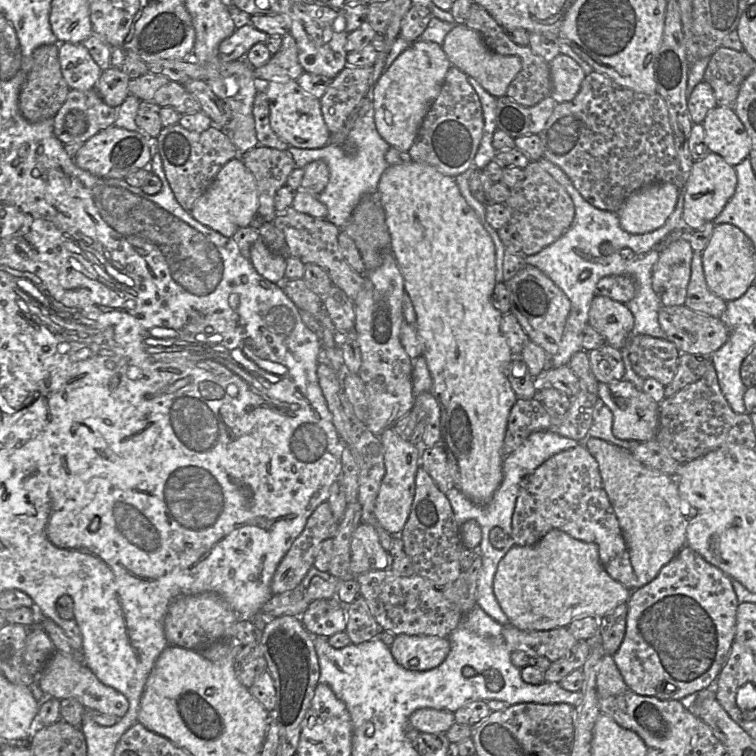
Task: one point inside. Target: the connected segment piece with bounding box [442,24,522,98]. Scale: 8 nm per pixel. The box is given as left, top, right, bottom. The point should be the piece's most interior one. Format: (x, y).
(465, 48)

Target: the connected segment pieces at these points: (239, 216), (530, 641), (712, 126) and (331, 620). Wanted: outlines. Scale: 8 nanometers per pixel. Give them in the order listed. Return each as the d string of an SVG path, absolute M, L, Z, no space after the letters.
M238 156L220 169L209 188L193 205L190 214L199 223L231 238L239 228L250 227L257 210L258 190L254 176Z
M507 625L503 627L502 635L511 652L523 651L530 657L545 656L551 662L565 657L578 644L567 627L523 631Z
M716 106L702 122L709 151L720 155L733 167L749 158L751 149L751 139L734 110Z
M336 596L312 601L301 620L307 631L329 638L346 629L346 606Z

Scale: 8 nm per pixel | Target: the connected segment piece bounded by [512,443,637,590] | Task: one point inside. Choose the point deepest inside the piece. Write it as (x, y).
(566, 492)

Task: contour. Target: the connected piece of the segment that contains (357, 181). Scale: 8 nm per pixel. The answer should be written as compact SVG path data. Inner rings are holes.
M374 109L359 119L350 131L345 143L354 143L357 153L353 157L346 155L343 147L330 143L318 149L300 149L289 147L295 167L303 169L308 163L315 160L324 161L330 172L325 189L317 196L318 200L327 208L326 220L343 229L351 219L352 212L361 198L378 192L381 175L389 166L385 154L391 147L378 133L374 121Z

